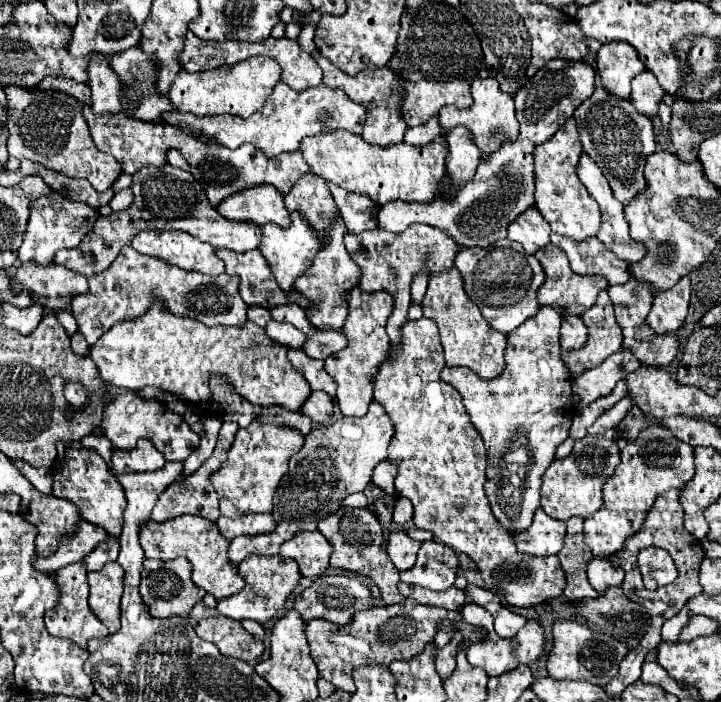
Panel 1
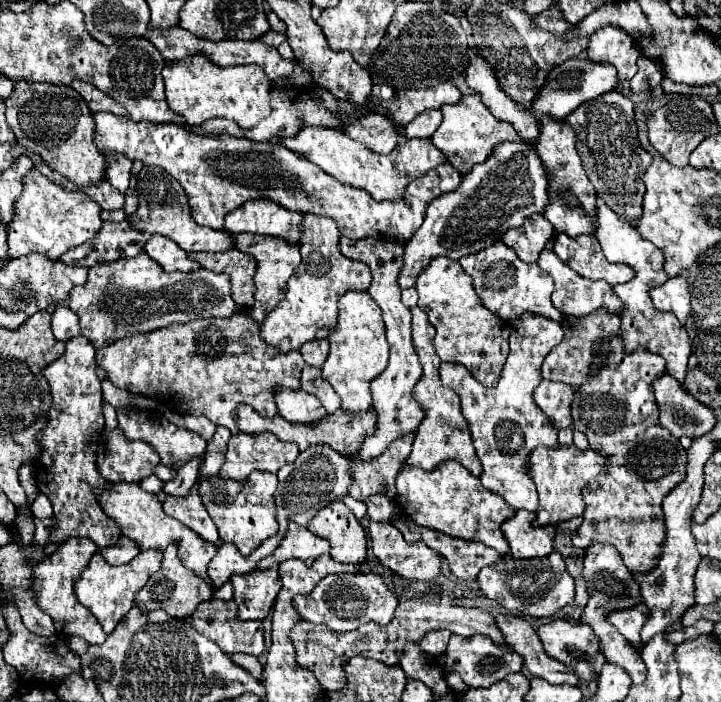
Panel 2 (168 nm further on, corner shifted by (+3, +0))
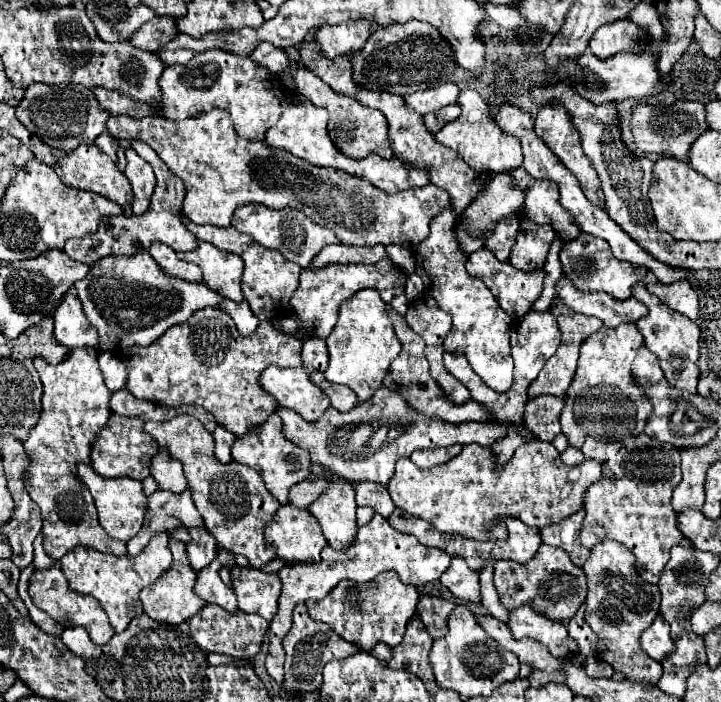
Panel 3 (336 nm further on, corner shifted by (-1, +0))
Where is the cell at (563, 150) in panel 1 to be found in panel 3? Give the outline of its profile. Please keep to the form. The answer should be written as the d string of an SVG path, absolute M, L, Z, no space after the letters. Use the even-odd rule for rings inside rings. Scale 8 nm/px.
M543 106L537 116L535 116L535 132L539 134L539 138L547 144L547 148L559 158L563 160L563 164L575 174L579 176L579 182L581 182L581 190L583 194L587 196L587 200L593 204L593 206L599 206L603 202L603 192L599 188L599 178L589 162L589 158L583 154L581 150L581 138L579 138L579 132L575 130L575 126L571 124L571 118L569 114L563 110L563 106Z

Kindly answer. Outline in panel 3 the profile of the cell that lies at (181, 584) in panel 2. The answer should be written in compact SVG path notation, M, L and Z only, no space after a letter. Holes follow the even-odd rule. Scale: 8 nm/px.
M171 538L169 540L169 548L173 552L171 568L163 576L159 576L157 582L153 582L151 586L147 586L141 592L141 604L143 604L143 612L149 618L153 618L153 620L169 622L169 624L183 624L187 618L197 614L205 606L205 602L199 596L195 596L195 592L193 592L193 586L195 586L195 580L197 580L197 572L187 562L185 544L175 540L175 538Z

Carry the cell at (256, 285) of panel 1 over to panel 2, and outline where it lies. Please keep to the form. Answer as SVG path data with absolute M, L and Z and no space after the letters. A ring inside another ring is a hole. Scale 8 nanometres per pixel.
M231 248L227 252L191 252L191 260L197 260L201 268L207 268L211 272L225 272L231 278L231 296L233 300L243 306L251 308L255 298L255 260L251 260L247 254Z

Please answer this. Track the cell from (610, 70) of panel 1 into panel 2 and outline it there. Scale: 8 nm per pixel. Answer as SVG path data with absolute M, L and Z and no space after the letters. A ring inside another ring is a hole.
M603 26L589 36L587 44L589 60L613 64L621 80L631 80L637 72L639 50L635 50L635 40L617 26Z

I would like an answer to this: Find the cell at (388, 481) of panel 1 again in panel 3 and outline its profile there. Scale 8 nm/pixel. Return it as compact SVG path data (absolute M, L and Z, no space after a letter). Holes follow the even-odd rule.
M381 386L373 398L365 406L357 406L351 412L337 412L335 408L329 408L321 420L317 422L303 422L295 412L279 408L277 410L283 416L283 434L291 440L309 450L313 464L329 466L329 470L345 480L349 480L353 486L359 482L371 480L375 484L387 486L397 458L409 458L413 450L417 448L437 448L437 446L453 446L453 444L481 444L491 446L495 438L499 438L499 426L495 422L461 422L451 424L443 422L439 418L423 418L421 414L415 414L399 394L387 390Z

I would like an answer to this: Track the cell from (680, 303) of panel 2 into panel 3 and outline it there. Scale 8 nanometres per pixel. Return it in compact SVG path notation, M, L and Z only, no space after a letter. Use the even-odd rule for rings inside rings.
M677 280L677 282L671 282L671 284L655 282L655 284L647 284L647 290L651 294L655 294L671 310L681 312L691 320L697 318L697 312L699 312L697 292L693 290L693 286L687 280Z

